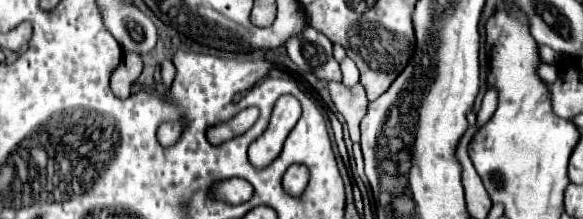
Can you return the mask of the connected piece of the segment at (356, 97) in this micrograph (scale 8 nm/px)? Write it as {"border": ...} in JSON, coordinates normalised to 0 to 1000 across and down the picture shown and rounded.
{"border":[[[561,374],[561,402],[575,493],[585,511],[585,530],[595,557],[602,639],[616,648],[616,557],[626,530],[633,475],[626,438],[626,402],[619,384],[595,402],[588,374]]]}

